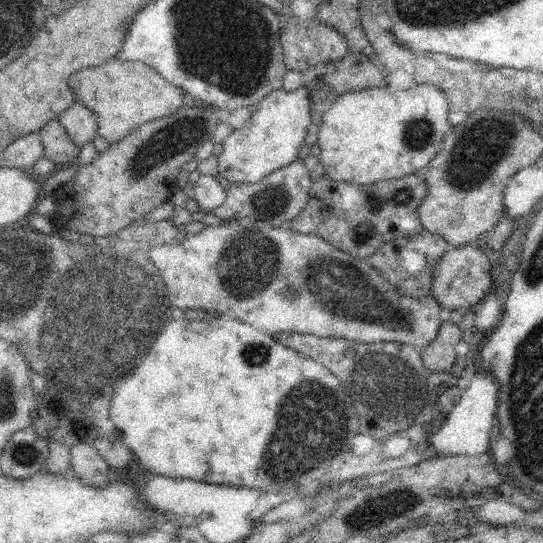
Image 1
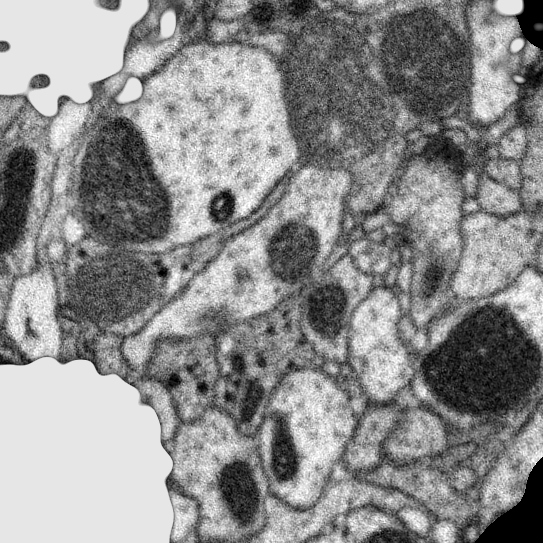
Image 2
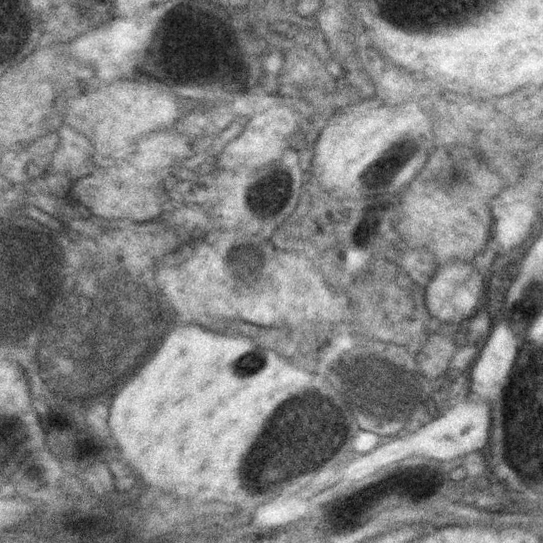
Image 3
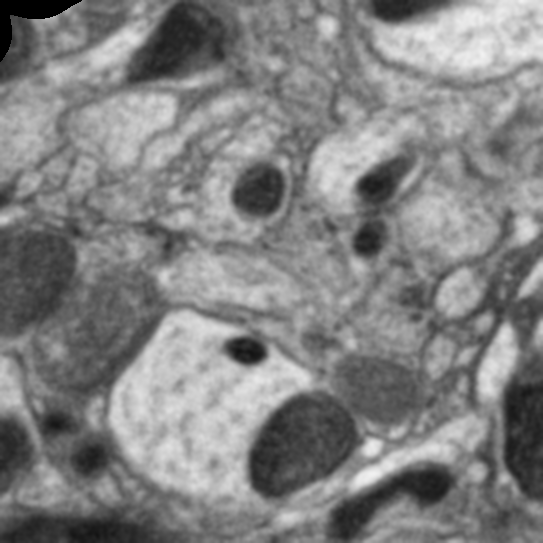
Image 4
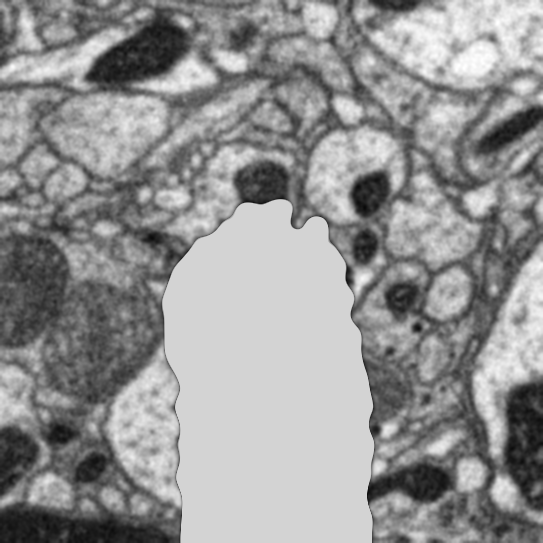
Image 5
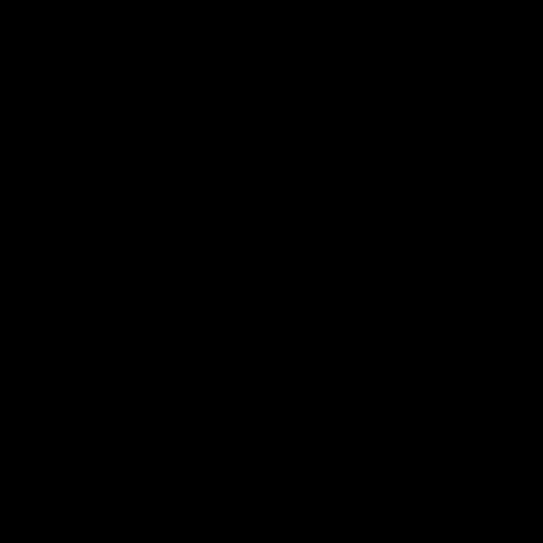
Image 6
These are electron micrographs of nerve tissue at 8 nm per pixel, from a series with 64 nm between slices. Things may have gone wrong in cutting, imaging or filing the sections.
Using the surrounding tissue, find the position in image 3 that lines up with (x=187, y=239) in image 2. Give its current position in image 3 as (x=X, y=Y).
(x=297, y=365)

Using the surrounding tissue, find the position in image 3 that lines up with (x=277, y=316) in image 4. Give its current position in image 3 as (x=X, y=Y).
(x=278, y=326)

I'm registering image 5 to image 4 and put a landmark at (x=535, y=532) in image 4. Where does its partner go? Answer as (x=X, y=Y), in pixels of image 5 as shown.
(x=536, y=534)

